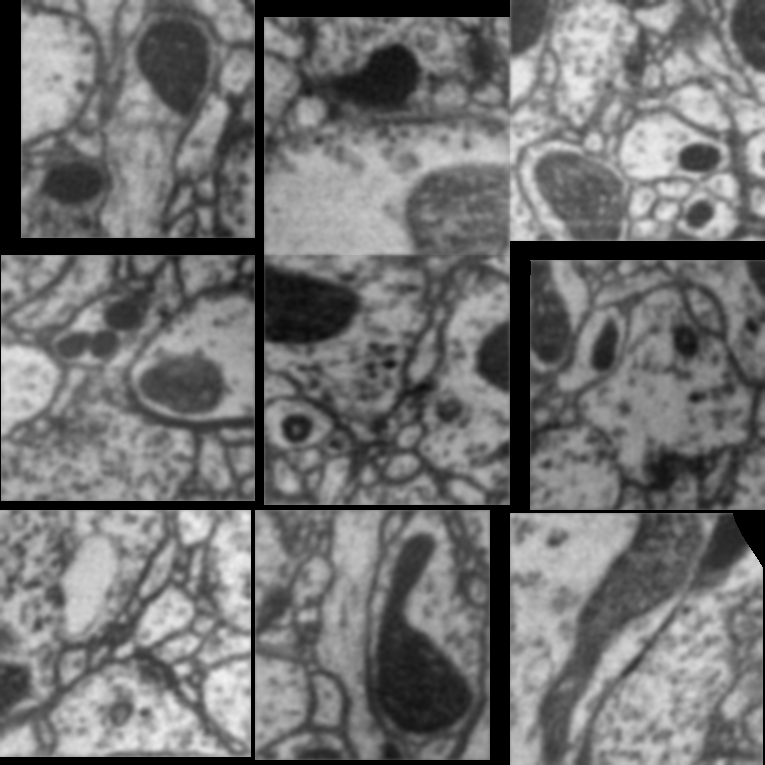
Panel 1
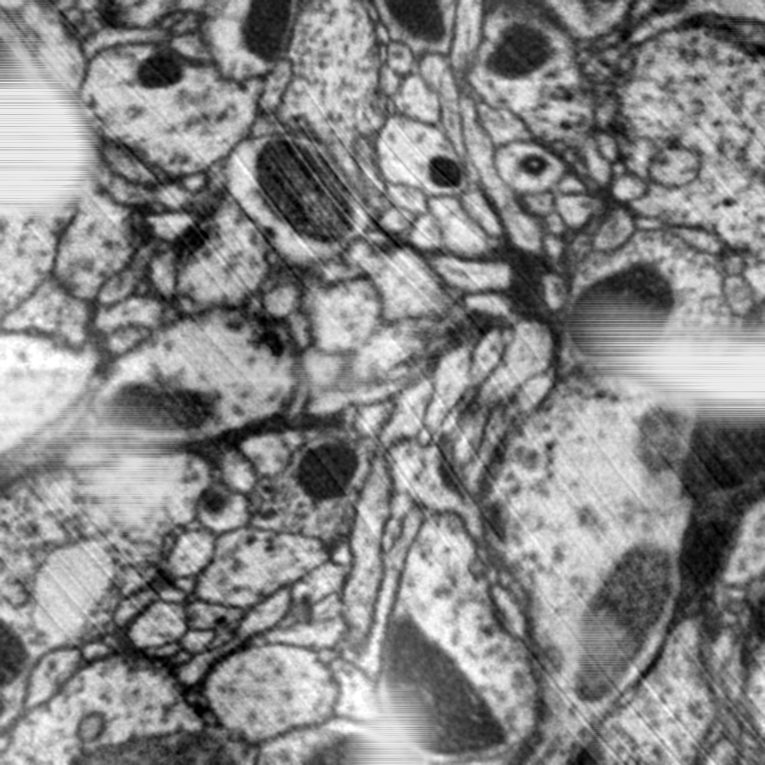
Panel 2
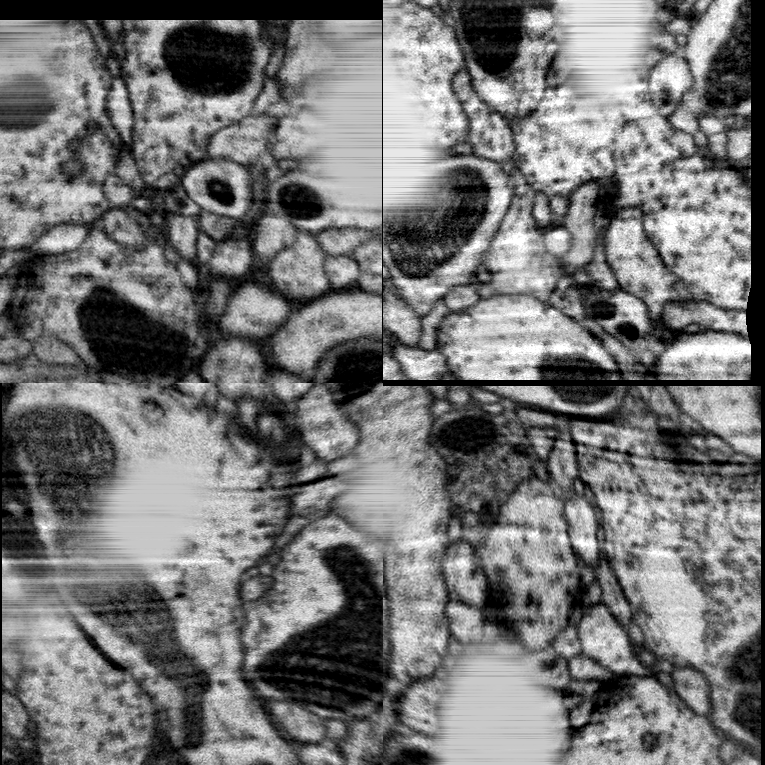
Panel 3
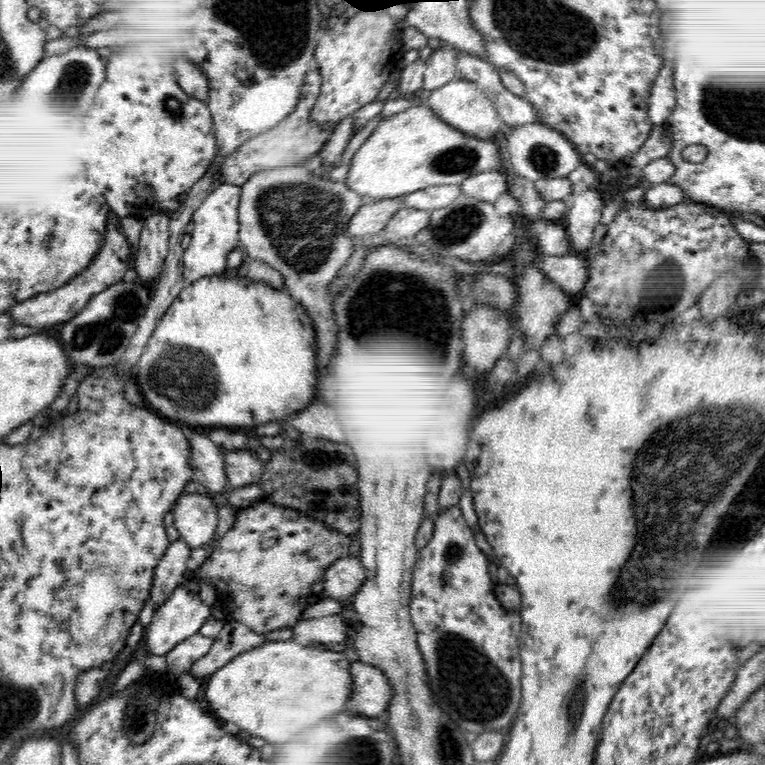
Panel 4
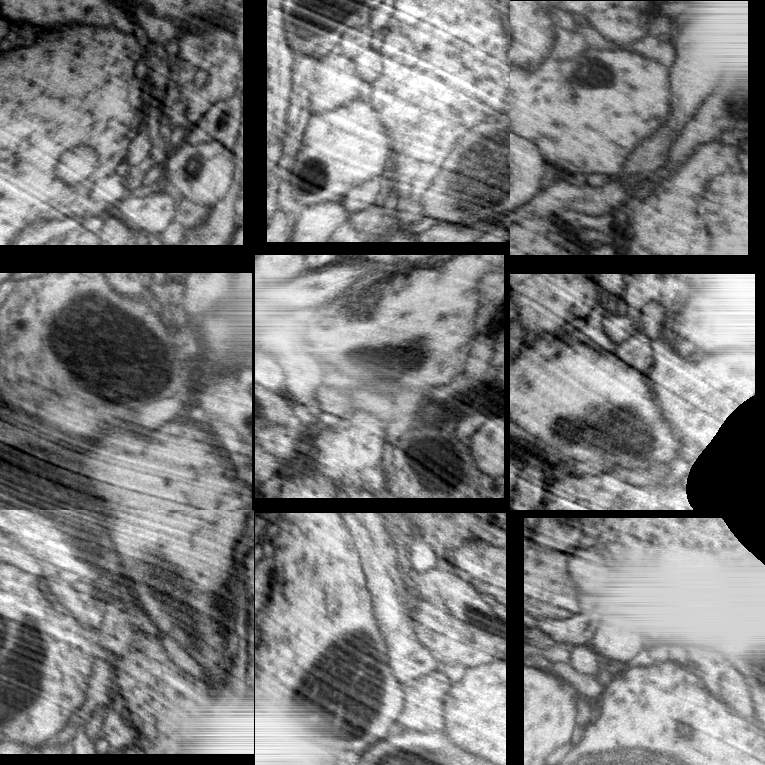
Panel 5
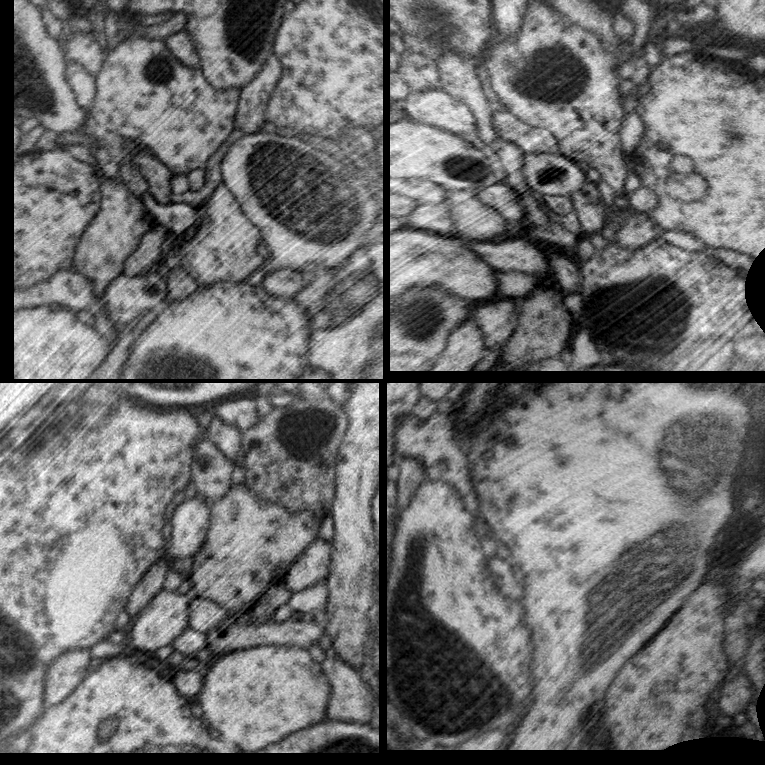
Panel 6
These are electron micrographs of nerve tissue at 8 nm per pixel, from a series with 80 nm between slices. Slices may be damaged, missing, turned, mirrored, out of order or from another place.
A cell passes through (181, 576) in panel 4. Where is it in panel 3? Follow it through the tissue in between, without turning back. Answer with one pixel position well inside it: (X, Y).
(611, 592)

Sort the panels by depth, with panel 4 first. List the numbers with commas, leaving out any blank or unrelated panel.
4, 1, 3, 6, 2, 5

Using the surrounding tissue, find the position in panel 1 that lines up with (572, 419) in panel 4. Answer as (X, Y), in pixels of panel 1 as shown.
(319, 174)

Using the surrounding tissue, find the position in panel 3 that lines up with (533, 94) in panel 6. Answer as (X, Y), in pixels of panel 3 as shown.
(218, 85)

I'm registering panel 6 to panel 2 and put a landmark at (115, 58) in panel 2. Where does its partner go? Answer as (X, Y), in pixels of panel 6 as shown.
(125, 55)

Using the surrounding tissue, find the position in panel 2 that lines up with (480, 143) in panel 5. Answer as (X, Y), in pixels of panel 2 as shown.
(304, 158)

